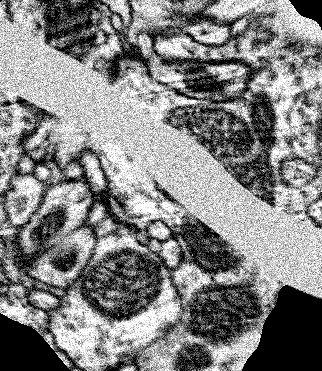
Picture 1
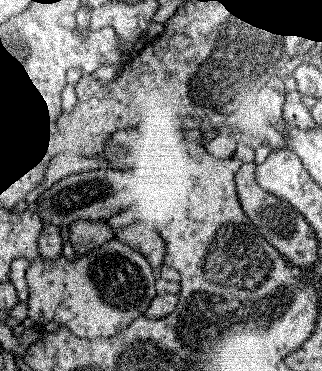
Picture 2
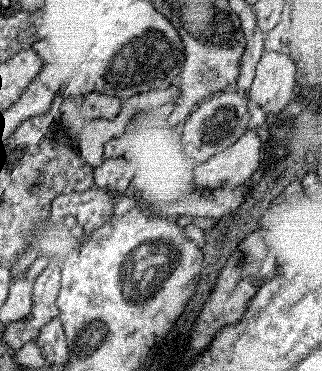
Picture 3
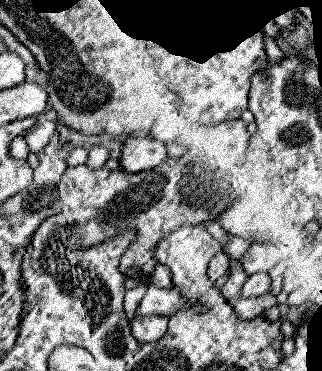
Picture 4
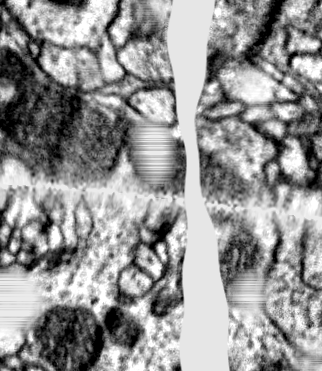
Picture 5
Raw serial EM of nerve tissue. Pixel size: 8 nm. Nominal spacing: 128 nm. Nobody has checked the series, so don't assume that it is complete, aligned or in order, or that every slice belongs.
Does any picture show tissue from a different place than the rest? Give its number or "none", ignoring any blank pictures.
3

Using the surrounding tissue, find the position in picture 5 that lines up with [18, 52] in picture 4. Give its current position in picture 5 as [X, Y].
[287, 46]

